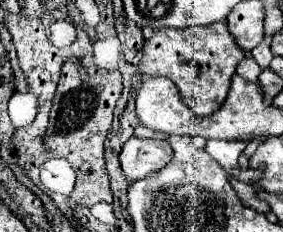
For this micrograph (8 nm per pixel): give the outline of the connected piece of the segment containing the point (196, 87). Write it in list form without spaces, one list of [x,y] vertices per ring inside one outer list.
[[[218,21],[208,27],[186,27],[186,29],[160,29],[144,43],[144,55],[138,63],[140,73],[164,75],[174,81],[180,89],[182,99],[198,117],[214,113],[226,99],[230,79],[236,65],[244,59],[244,51],[234,43],[226,21]]]

